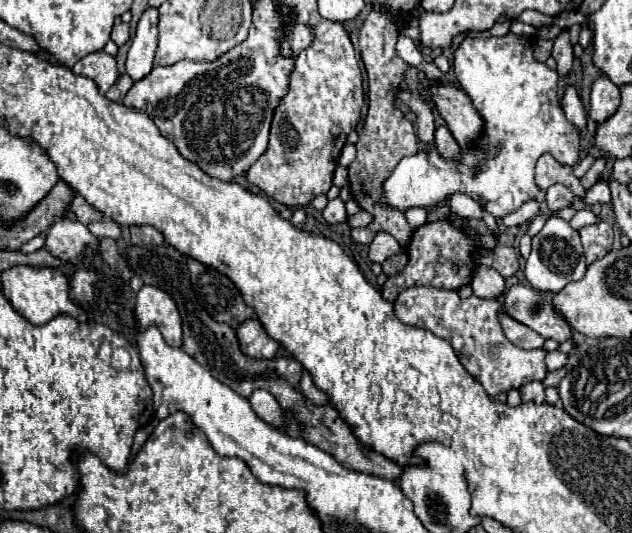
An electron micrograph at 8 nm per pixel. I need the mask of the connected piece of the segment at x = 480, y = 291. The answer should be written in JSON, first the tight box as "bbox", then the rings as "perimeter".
{"bbox":[470,269,506,299],"perimeter":[[[478,269],[478,277],[474,277],[470,287],[482,299],[498,299],[506,289],[504,277],[496,269]]]}

